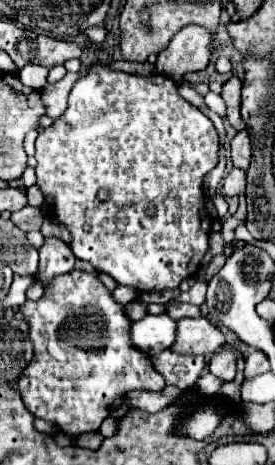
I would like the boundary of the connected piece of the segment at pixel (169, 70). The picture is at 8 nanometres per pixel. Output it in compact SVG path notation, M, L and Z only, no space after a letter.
M186 26L182 28L168 44L166 50L162 50L158 54L158 62L156 62L156 72L180 82L182 76L186 72L198 72L204 70L206 64L209 64L211 59L211 36L208 36L206 30L202 30L200 26Z

